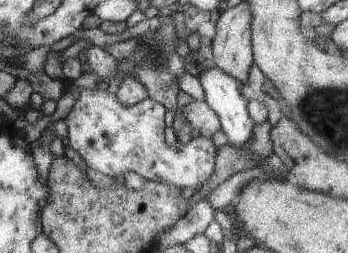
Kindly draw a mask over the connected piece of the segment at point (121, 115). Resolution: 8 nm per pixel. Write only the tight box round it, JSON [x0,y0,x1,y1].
[65,86,217,189]

